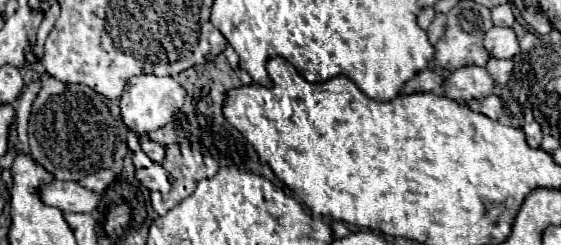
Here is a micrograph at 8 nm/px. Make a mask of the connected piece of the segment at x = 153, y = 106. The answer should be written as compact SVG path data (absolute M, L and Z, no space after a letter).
M137 75L125 83L123 95L119 99L121 119L127 125L127 129L137 135L153 133L173 119L173 115L183 107L183 101L185 101L185 91L173 77Z

